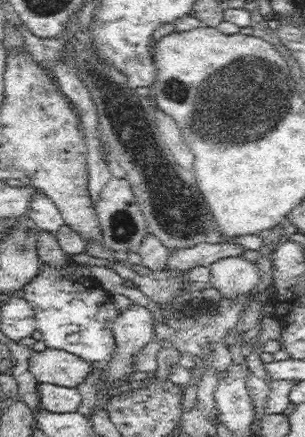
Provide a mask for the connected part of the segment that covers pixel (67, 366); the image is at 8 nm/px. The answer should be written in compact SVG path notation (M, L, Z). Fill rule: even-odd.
M47 347L43 351L35 351L28 360L29 370L39 383L51 383L67 388L76 388L81 380L87 378L87 374L91 372L93 366L89 361L79 358L66 350Z

